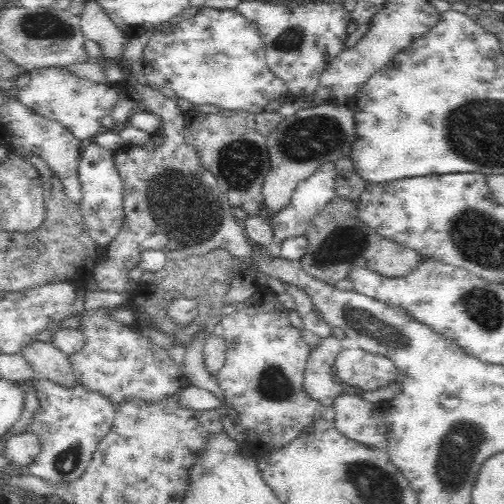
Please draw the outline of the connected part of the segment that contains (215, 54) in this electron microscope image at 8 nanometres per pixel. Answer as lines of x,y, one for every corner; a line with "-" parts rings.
204,7
192,19
154,31
141,61
148,82
170,88
180,99
198,106
258,115
279,112
292,99
286,83
265,62
258,27
234,10

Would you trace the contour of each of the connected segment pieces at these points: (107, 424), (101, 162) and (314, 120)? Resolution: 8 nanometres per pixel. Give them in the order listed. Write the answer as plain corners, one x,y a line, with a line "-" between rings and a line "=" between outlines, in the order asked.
50,380
32,381
40,395
40,412
34,416
31,431
38,438
41,451
26,468
26,473
53,484
66,486
86,472
100,442
114,426
115,408
103,396
88,392
76,382
74,388
62,388
=
88,143
81,152
78,174
82,183
81,213
88,236
98,248
106,248
124,226
123,182
115,167
115,152
100,145
=
324,104
301,109
296,116
286,117
268,136
268,154
272,168
262,186
264,206
267,210
271,214
282,210
299,182
312,176
325,159
335,163
342,158
350,158
356,140
356,121
350,105

